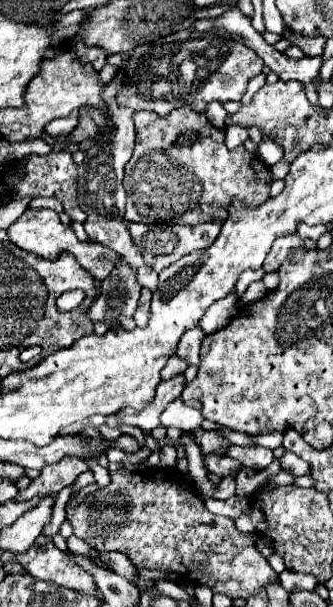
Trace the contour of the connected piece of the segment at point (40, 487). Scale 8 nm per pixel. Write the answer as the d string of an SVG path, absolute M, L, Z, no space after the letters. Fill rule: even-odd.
M65 456L55 464L43 466L41 474L31 480L31 484L17 494L17 500L31 500L35 496L57 494L59 490L71 486L79 474L87 470L87 462L77 456Z

